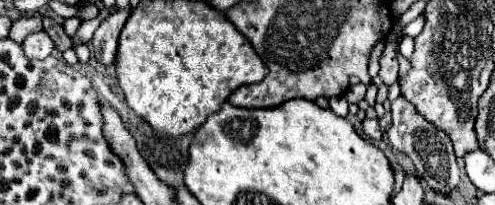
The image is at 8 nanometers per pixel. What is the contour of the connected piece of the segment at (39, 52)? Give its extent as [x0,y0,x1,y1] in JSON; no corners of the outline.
[22,30,54,60]

